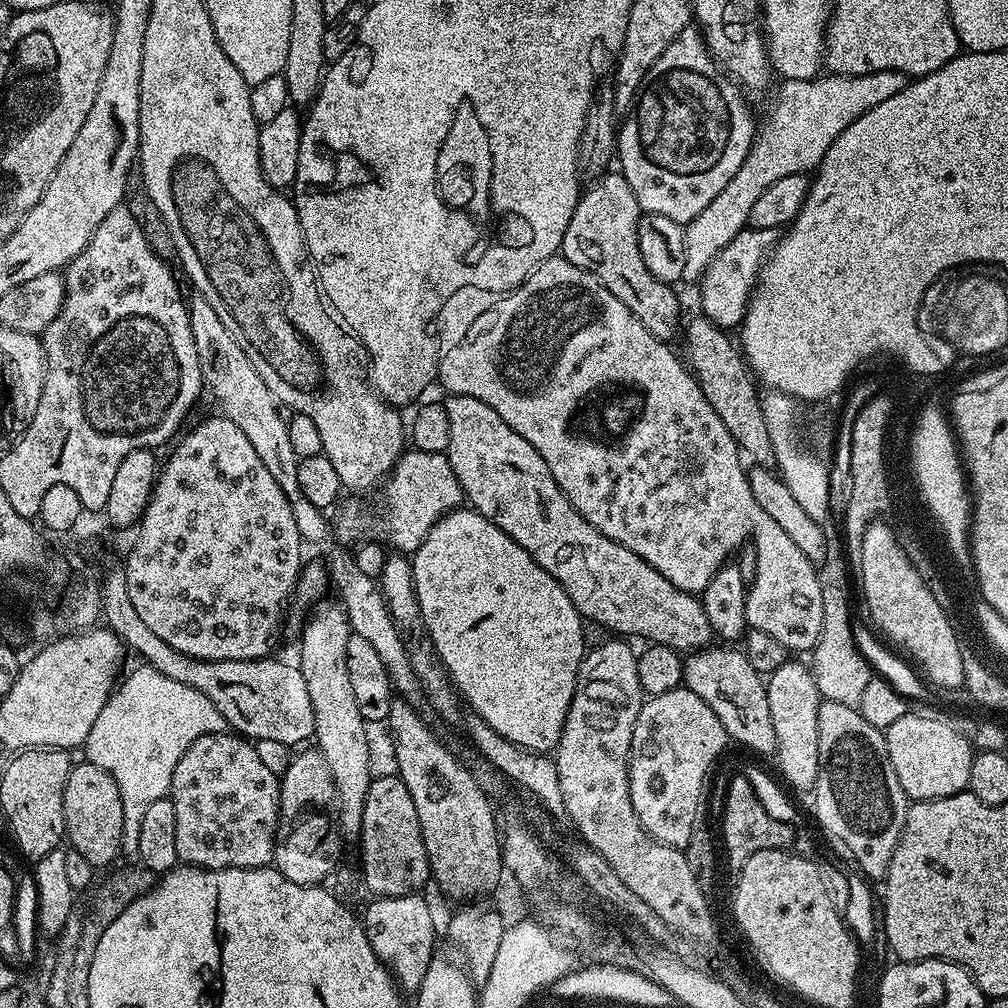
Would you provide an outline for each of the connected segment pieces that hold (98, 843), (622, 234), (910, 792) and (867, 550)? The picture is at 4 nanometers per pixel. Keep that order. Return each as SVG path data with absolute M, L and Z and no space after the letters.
M87 762L73 763L66 778L66 786L62 794L62 814L64 815L64 834L71 851L82 854L93 869L104 868L112 859L120 856L122 846L122 794L118 794L118 782L106 770Z
M605 171L592 185L583 189L580 200L576 204L574 214L570 218L570 226L566 226L566 234L560 243L560 252L565 260L574 266L592 273L654 334L662 341L671 341L671 336L681 327L680 300L676 297L676 288L664 284L650 270L646 270L646 262L642 262L642 250L638 250L638 226L641 211L638 198L634 198L634 190L630 190L630 182L626 182L623 172Z
M907 714L898 718L886 729L888 741L888 757L894 766L894 774L898 774L898 782L902 782L902 790L909 801L941 800L965 791L970 778L970 766L974 755L974 748L962 734L952 730L947 722L938 722L921 714Z
M872 522L865 530L858 571L860 584L864 587L864 600L868 603L873 622L933 685L936 683L940 688L959 689L964 683L962 659L954 631L947 621L947 611L935 600L934 594L919 576L909 560L905 545L887 536L882 522Z

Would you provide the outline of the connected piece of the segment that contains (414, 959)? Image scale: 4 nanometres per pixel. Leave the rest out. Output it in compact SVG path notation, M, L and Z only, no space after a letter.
M423 895L377 896L369 899L368 909L362 912L362 923L370 946L374 946L376 956L387 966L397 985L405 993L415 994L426 978L432 957L437 955L436 920L432 908L423 900Z

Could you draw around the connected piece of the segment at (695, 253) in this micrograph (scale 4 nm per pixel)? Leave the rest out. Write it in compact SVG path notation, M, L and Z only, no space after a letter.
M878 70L861 76L838 76L821 74L815 80L786 80L776 92L776 101L768 112L764 124L759 125L752 141L752 149L746 154L746 162L726 182L722 194L698 214L690 223L683 225L684 245L686 246L686 266L682 266L684 280L699 281L706 266L714 262L718 250L734 242L734 238L743 228L748 227L750 210L758 198L778 178L786 178L786 174L808 174L819 168L822 158L826 158L826 150L850 126L850 122L858 122L866 110L874 110L878 102L886 102L886 98L894 98L904 89L906 77L903 72L894 70Z

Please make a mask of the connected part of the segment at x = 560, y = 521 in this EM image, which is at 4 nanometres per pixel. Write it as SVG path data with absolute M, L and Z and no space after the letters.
M449 395L447 399L443 401L446 415L450 417L450 446L446 455L454 470L454 478L458 478L464 491L465 501L475 512L498 526L498 530L518 542L518 546L522 546L522 550L526 550L526 554L530 554L546 574L553 576L585 621L593 620L609 628L612 631L609 633L617 637L641 636L644 642L670 646L681 654L703 650L713 643L714 633L699 599L693 593L678 590L674 582L666 582L666 578L662 578L654 566L638 558L634 550L626 550L626 546L606 538L590 526L590 522L574 510L566 494L562 494L558 482L554 482L542 454L538 454L522 434L510 430L510 426L506 426L506 422L502 422L486 402L478 402L478 398Z

